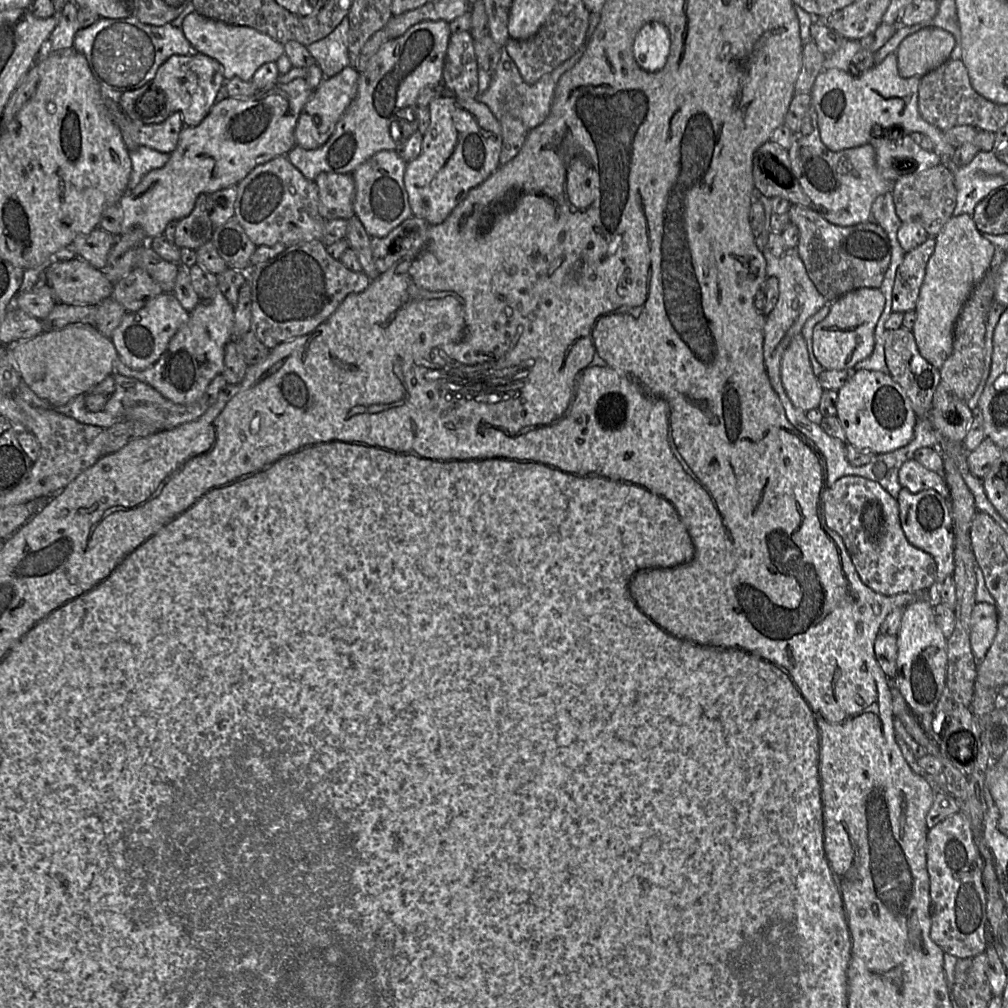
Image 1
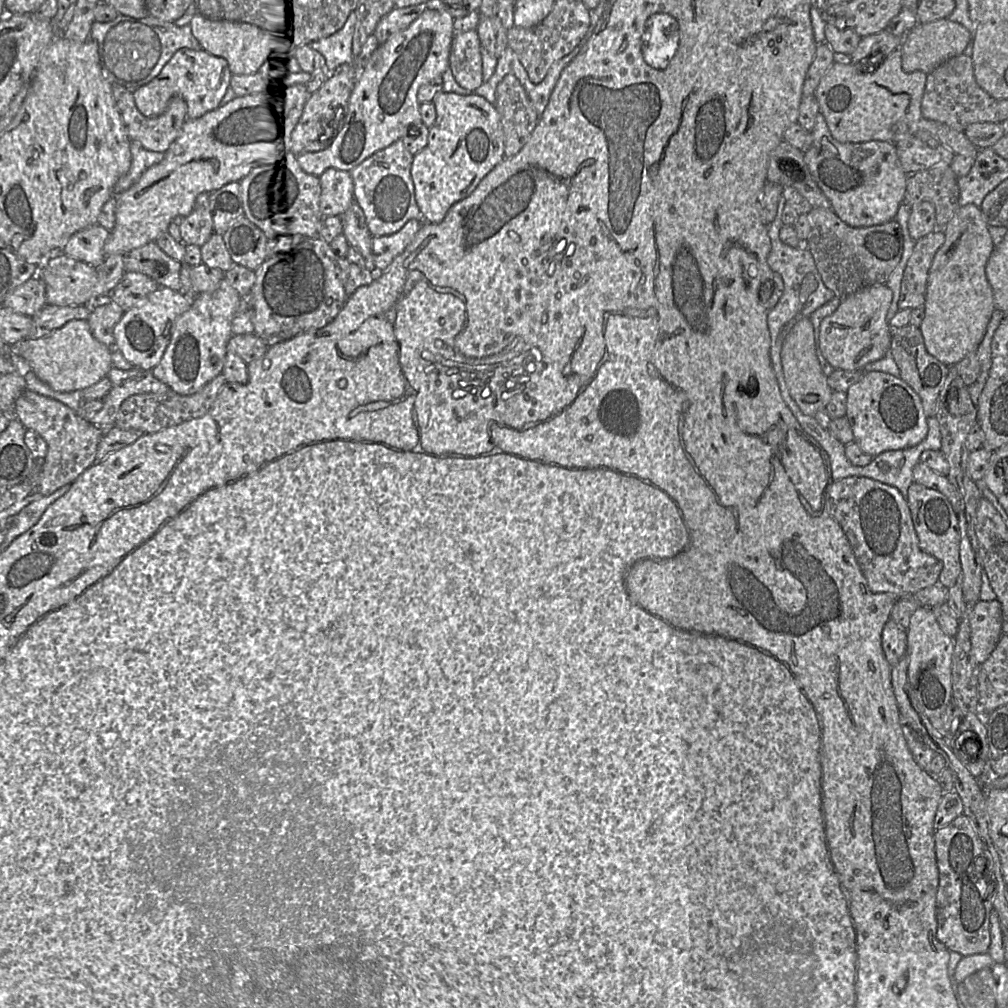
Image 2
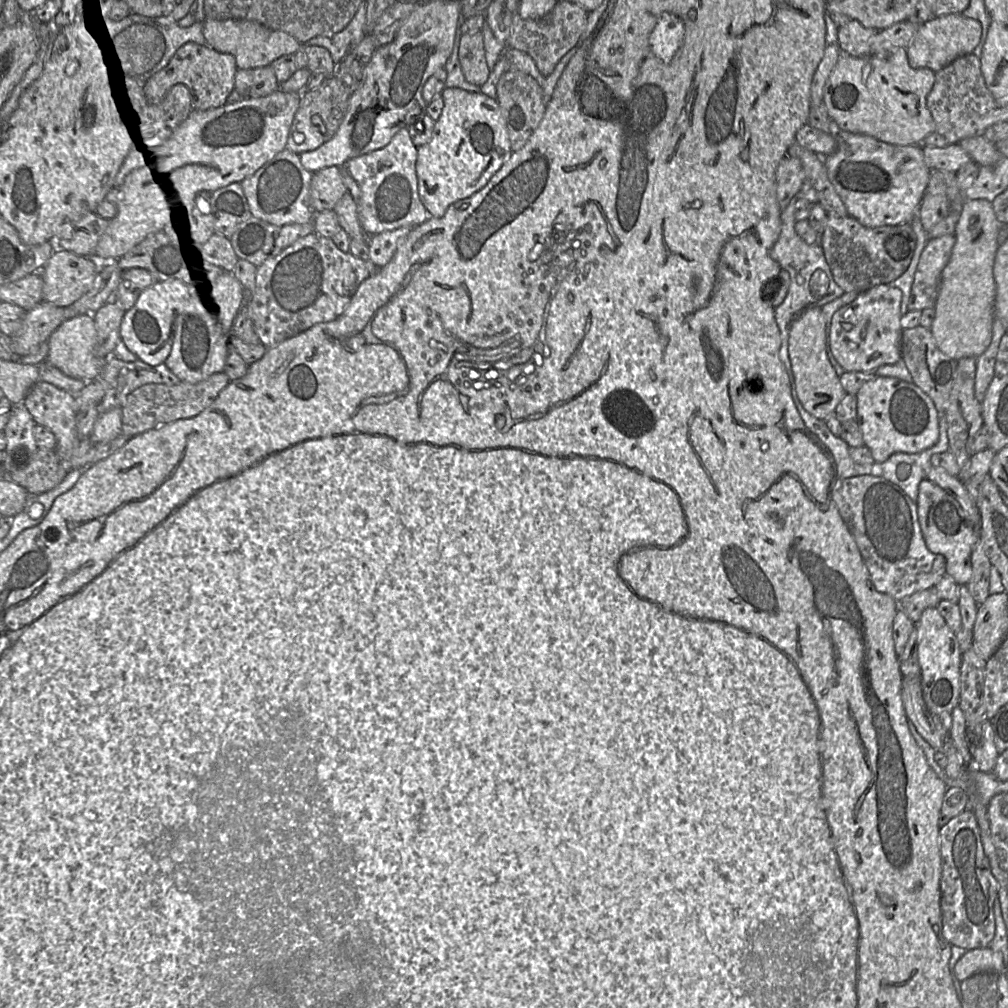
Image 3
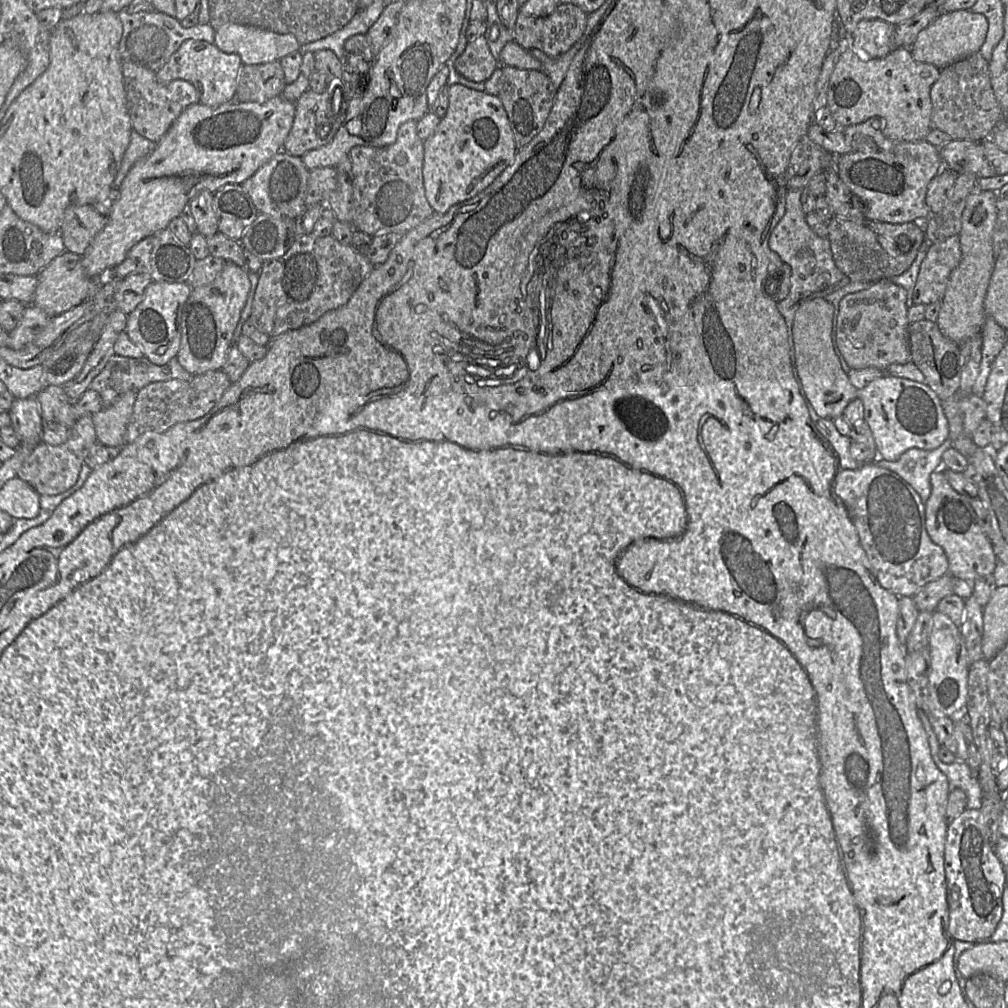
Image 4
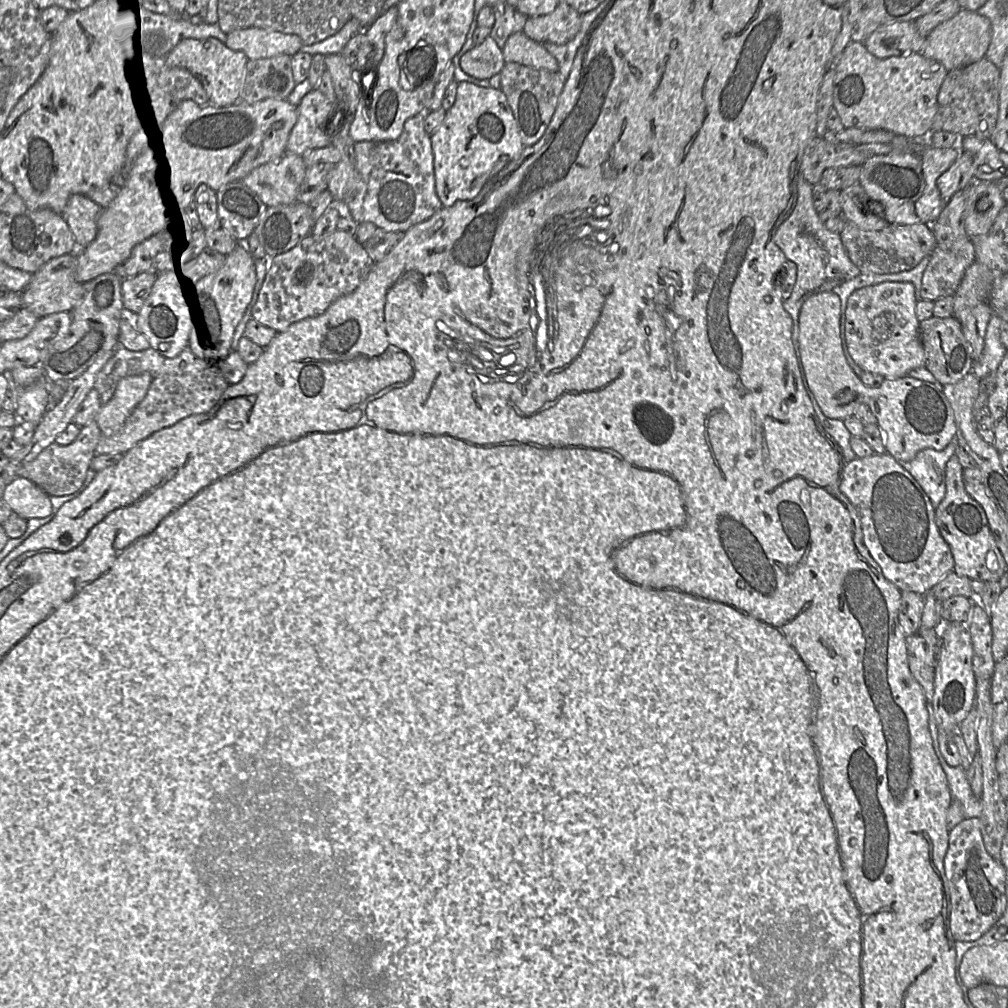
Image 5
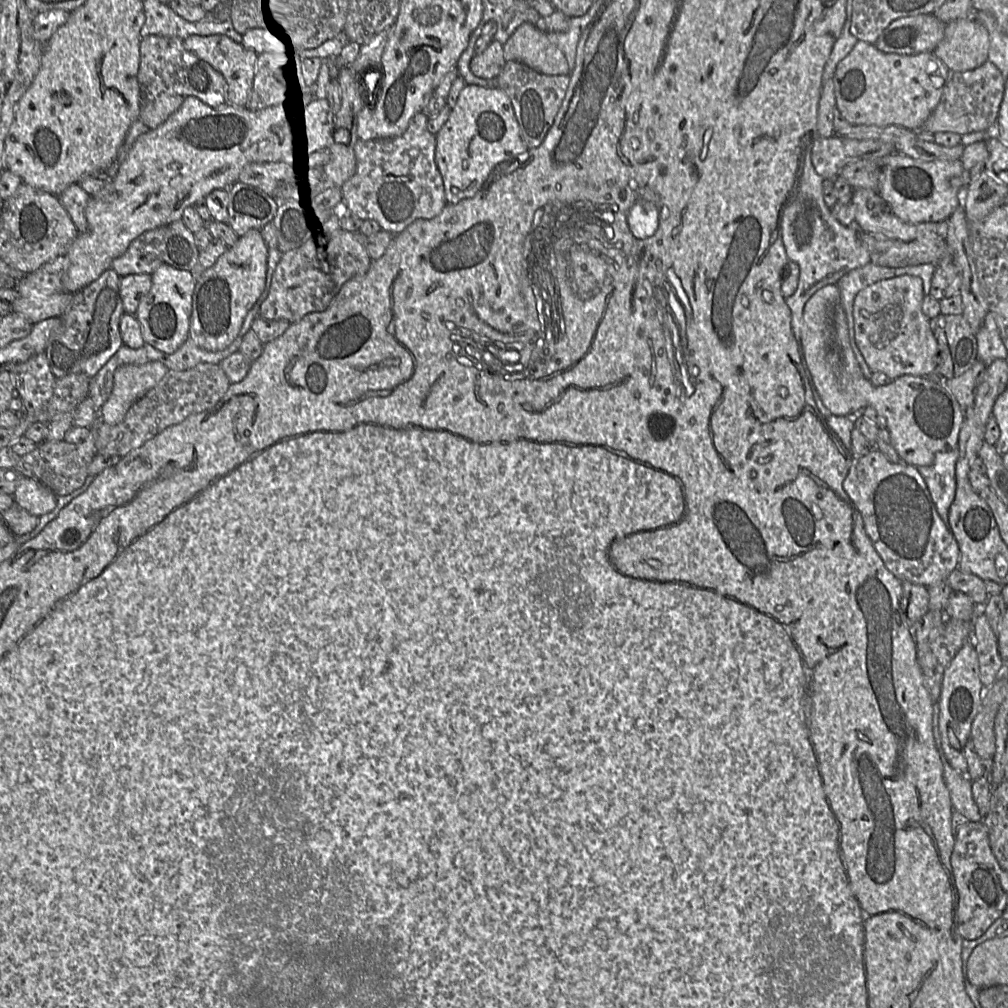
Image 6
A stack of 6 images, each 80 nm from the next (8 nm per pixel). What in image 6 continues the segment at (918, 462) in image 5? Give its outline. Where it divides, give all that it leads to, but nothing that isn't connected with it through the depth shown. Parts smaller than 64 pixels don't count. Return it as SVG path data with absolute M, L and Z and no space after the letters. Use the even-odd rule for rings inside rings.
M954 449L954 450L950 450L950 451L946 451L946 452L939 452L939 453L936 453L934 461L931 465L917 467L919 473L921 474L921 476L923 477L923 479L926 483L926 486L929 490L932 501L934 502L934 504L936 506L936 510L937 510L939 516L947 524L948 528L949 528L949 525L948 525L949 508L955 498L955 493L956 493L955 466L956 466L958 457L959 457L958 449Z

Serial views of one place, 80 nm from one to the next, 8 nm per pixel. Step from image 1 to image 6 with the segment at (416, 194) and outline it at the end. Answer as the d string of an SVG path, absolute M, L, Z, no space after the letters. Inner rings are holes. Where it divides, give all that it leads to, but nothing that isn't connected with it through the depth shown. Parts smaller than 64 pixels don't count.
M466 84L460 91L449 118L435 136L435 162L443 179L447 204L456 204L474 196L498 164L520 157L529 149L520 136L520 128L512 103L500 88Z

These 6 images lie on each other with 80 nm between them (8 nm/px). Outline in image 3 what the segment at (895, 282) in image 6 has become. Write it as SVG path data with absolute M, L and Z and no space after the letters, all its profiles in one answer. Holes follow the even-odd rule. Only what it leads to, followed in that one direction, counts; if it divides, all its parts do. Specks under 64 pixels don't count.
M879 284L858 294L853 301L843 305L833 314L827 331L829 352L832 354L838 364L845 369L845 371L875 372L880 366L895 364L901 360L901 334L903 328L901 327L900 320L905 312L906 311L902 311L902 291L897 287L891 286L890 284Z

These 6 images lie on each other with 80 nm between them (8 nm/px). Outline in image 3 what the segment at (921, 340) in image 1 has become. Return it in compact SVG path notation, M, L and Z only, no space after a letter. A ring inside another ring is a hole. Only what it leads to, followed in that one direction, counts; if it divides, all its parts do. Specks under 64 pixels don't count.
M965 200L955 229L955 245L941 274L939 294L934 305L935 318L930 326L937 347L952 359L978 358L991 342L996 284L993 266L998 249L1000 222L992 202Z

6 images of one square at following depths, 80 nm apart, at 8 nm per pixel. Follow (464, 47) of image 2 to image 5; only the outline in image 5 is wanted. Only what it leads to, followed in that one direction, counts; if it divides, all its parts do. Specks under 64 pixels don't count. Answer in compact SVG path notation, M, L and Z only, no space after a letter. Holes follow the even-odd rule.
M490 36L460 58L460 67L463 72L479 80L489 80L496 74L500 74L505 64L503 50Z

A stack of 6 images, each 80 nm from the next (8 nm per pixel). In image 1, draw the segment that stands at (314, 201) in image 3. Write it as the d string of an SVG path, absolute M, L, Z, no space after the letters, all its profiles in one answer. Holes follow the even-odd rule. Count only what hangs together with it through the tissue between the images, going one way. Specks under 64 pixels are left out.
M322 172L316 177L315 182L318 187L319 212L325 221L338 218L348 220L354 215L355 183L352 174Z

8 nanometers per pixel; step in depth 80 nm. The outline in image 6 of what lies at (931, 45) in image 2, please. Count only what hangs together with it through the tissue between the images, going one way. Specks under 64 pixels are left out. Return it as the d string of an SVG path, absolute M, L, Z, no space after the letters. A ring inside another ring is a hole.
M972 18L947 23L944 37L933 50L951 72L978 68L988 60L989 33Z

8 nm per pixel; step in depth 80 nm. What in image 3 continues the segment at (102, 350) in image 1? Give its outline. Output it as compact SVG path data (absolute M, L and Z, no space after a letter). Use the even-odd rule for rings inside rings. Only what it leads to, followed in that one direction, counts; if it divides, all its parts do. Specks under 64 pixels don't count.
M83 314L66 319L49 336L47 343L49 351L46 361L66 376L85 382L93 381L100 376L105 358L97 355L97 334L91 314Z

